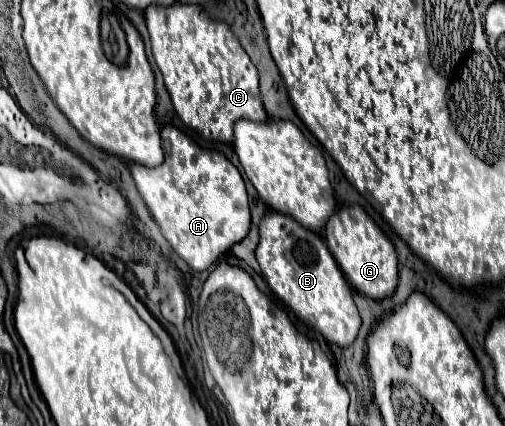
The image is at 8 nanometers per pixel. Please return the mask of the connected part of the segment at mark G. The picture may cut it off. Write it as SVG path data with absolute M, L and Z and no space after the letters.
M355 209L355 211L351 211L351 215L353 215L351 219L349 219L349 217L341 217L341 215L333 215L333 217L327 221L327 225L325 225L325 243L327 243L327 247L329 247L329 251L333 253L337 265L341 267L341 271L345 273L347 281L351 283L351 287L353 287L355 291L359 291L361 295L365 295L365 297L369 297L369 299L375 299L375 301L385 299L385 297L389 297L389 295L395 291L395 287L397 287L397 253L395 253L395 247L393 247L393 243L381 233L381 229L367 217L365 211L361 213L361 209Z

